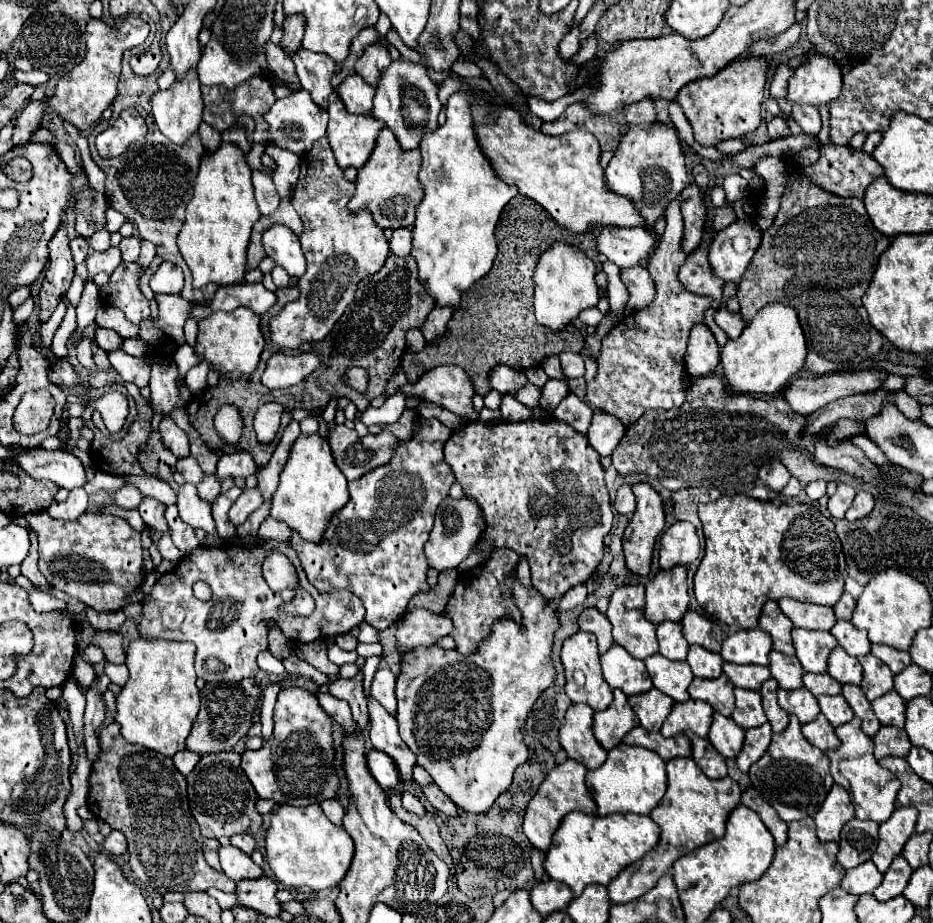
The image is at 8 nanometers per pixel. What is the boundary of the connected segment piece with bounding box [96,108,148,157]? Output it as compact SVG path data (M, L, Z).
M134 108L124 110L107 130L96 137L96 149L102 157L118 157L134 141L142 140L148 127Z

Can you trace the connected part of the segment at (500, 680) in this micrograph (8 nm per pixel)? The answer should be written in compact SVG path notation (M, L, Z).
M512 571L512 575L508 575L508 589L512 591L512 599L516 603L516 607L520 609L522 613L522 621L516 623L514 619L496 619L496 623L492 625L492 635L488 639L484 639L484 643L480 643L478 651L472 653L472 655L460 655L458 651L446 651L438 645L434 647L418 647L416 651L408 653L402 661L402 673L396 681L396 697L398 697L398 713L396 713L396 721L398 721L398 731L400 731L400 737L404 739L404 743L410 747L410 751L416 755L418 759L418 765L422 765L430 777L434 779L434 783L464 811L472 811L472 813L480 813L480 811L486 811L492 807L492 803L496 801L496 797L500 793L504 793L510 783L512 783L512 773L518 765L526 763L528 759L528 747L524 745L524 739L522 739L522 725L526 723L526 717L532 709L532 705L536 703L536 699L540 697L540 693L544 689L548 689L554 679L556 679L556 669L552 667L552 643L554 643L554 633L558 631L558 625L560 625L560 619L558 619L558 611L552 607L554 601L552 599L544 599L534 587L524 587L520 583L520 577L516 575L516 571Z

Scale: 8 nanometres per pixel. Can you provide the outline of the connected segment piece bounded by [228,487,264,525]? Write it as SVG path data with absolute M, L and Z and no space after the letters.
M254 487L254 489L246 489L238 501L232 505L232 509L228 511L228 517L234 525L240 525L246 521L246 517L256 511L260 507L260 503L264 503L264 497L260 495L260 487Z

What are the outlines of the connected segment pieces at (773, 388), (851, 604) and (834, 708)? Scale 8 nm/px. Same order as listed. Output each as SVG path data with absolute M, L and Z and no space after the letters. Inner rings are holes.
M768 303L768 307L762 307L744 327L742 335L730 339L722 347L720 359L724 365L724 377L732 389L760 395L778 393L788 379L802 371L806 361L806 337L794 307L784 303Z
M844 593L842 599L834 605L834 611L836 611L836 617L842 619L842 621L850 621L852 619L852 613L854 613L854 607L856 607L856 601L850 593Z
M842 695L818 697L818 705L820 705L822 713L826 715L826 719L830 721L832 727L840 727L840 725L848 723L854 717L852 707L846 703L846 699Z

